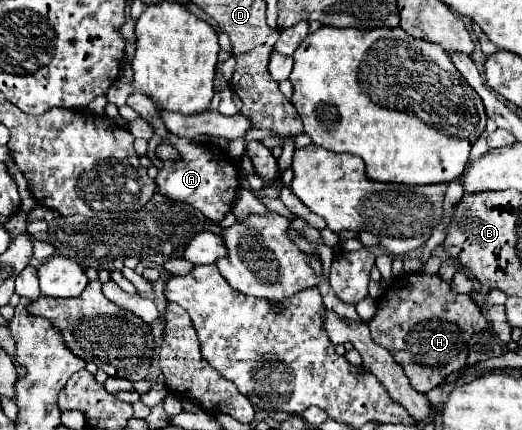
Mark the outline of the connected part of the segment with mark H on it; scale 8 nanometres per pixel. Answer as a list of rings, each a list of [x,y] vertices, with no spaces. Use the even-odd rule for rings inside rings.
[[[415,272],[395,280],[379,300],[369,328],[373,340],[393,354],[411,386],[427,394],[439,386],[447,374],[467,366],[469,340],[475,332],[487,328],[487,320],[469,294],[455,294],[439,274]]]

